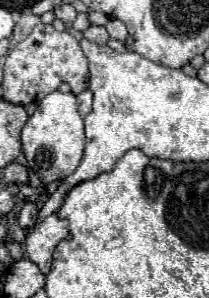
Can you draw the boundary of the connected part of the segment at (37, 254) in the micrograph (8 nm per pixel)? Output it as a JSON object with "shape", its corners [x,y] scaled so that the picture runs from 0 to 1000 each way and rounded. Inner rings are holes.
{"shape":[[[239,718],[191,758],[163,765],[153,785],[124,792],[124,846],[134,866],[182,886],[182,899],[220,919],[249,893],[249,852],[287,805],[325,792],[325,745],[287,738],[268,718]]]}

